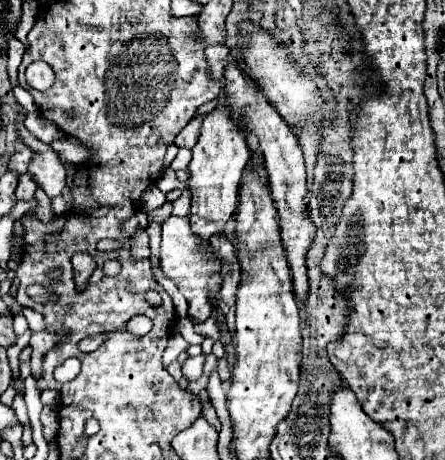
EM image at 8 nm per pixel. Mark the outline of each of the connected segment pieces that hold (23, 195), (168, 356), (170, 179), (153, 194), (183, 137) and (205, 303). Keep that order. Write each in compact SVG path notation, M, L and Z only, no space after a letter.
M21 174L17 190L15 190L15 196L19 200L31 200L35 196L35 190L37 190L37 184L31 180L31 176L29 174Z
M175 332L171 338L169 338L169 344L167 344L167 348L165 348L165 354L163 354L163 366L167 368L181 352L185 352L187 350L187 342L185 342L185 338L179 334L179 332Z
M167 170L165 174L163 174L163 178L161 180L157 180L157 186L167 194L167 192L171 192L171 190L175 190L175 188L181 188L183 184L177 180L177 176L175 176L175 170Z
M149 188L149 190L143 194L143 206L141 206L141 210L143 210L143 212L151 212L151 210L163 206L165 202L167 202L167 198L165 198L165 194L163 194L159 188Z
M203 116L201 118L193 118L187 128L175 138L175 146L177 148L193 148L197 138L199 138L199 128L201 128L201 122L203 122Z
M169 216L169 220L163 224L161 266L163 272L177 284L177 288L189 302L189 318L195 322L205 322L215 310L213 300L219 298L219 290L223 284L221 258L217 258L211 244L201 244L201 238L197 238L197 234L191 230L187 216Z

